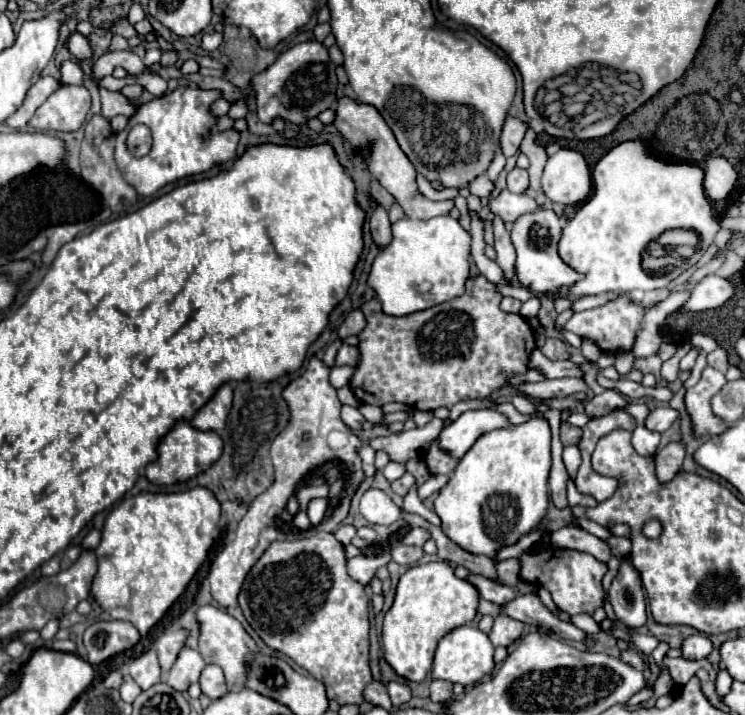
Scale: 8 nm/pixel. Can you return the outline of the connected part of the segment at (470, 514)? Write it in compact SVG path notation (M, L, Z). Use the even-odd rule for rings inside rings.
M532 419L522 425L512 425L482 435L470 447L470 451L460 459L448 485L438 493L434 501L434 511L442 521L440 529L464 551L494 559L502 547L514 545L522 535L536 529L546 517L548 501L550 501L548 499L550 465L552 465L550 427L546 427L544 419Z

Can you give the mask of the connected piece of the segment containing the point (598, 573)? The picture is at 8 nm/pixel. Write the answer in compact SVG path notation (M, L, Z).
M542 549L538 553L524 553L520 557L522 561L522 579L536 583L536 585L544 585L550 593L554 603L564 609L566 613L574 615L574 613L588 613L592 615L598 607L604 605L604 597L606 591L602 587L602 577L608 571L606 563L596 561L592 555L588 553L578 553L578 551L570 551L570 549Z

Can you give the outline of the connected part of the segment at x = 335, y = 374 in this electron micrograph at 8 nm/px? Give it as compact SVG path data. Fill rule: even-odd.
M332 367L330 383L332 383L336 389L340 389L340 387L344 387L344 385L348 385L348 383L350 383L350 379L352 379L354 371L356 371L354 367Z

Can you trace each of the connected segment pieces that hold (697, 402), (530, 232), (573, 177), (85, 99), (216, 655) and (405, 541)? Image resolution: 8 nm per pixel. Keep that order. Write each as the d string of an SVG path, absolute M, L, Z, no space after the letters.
M708 365L702 371L700 381L686 391L686 407L698 435L704 435L704 433L718 435L726 429L724 421L716 419L710 407L710 399L724 387L724 383L726 383L726 377Z
M538 207L536 211L526 213L514 221L514 227L510 231L510 239L516 249L516 277L522 287L526 287L534 293L544 293L544 291L570 287L572 283L582 279L582 275L576 273L572 267L568 267L558 255L560 233L562 233L560 219L550 209Z
M560 149L544 167L542 191L554 203L574 205L592 195L592 179L584 157L572 149Z
M58 87L34 113L30 127L38 131L72 133L82 127L90 111L90 93L86 87Z
M202 605L196 609L196 621L200 627L200 635L198 635L198 649L204 657L206 663L216 663L222 667L226 681L228 681L228 689L242 689L244 687L244 679L246 679L246 665L244 665L244 655L250 651L256 651L256 643L254 639L246 633L246 629L242 627L242 623L238 619L234 619L228 611L214 607L214 605Z
M412 527L412 529L400 539L400 543L402 543L402 545L418 545L418 547L422 547L428 539L430 539L430 535L428 535L426 529L422 529L422 527Z

